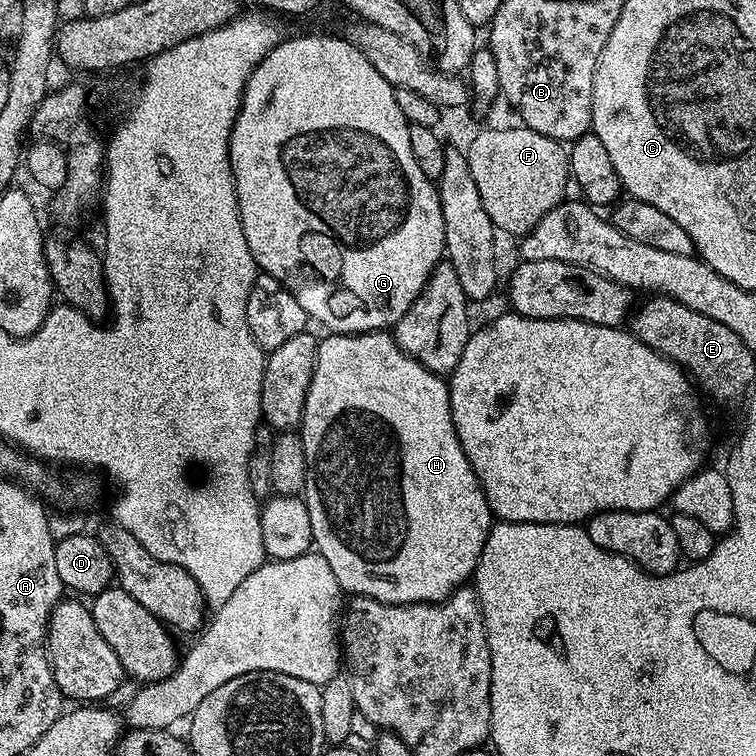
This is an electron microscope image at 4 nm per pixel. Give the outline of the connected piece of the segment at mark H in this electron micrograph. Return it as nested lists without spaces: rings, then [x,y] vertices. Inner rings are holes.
[[[387,331],[328,334],[325,337],[316,345],[314,375],[304,403],[304,416],[298,425],[298,435],[304,444],[308,467],[304,475],[302,499],[310,514],[315,551],[326,558],[326,562],[330,562],[330,570],[334,570],[334,578],[338,578],[341,589],[345,593],[352,592],[348,594],[353,597],[368,596],[383,604],[438,604],[473,579],[482,546],[486,546],[486,538],[494,523],[488,499],[470,466],[468,455],[456,437],[447,383],[437,373],[423,368],[417,360],[410,359],[397,347],[395,339]]]

